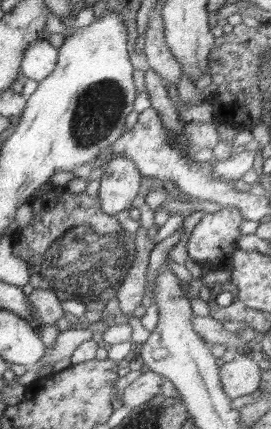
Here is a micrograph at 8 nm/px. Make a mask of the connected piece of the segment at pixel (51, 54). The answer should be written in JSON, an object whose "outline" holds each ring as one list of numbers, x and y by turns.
{"outline":[[42,39,30,44,24,51,19,71,27,80,41,82,52,74,58,58,58,49,50,44,48,39]]}

